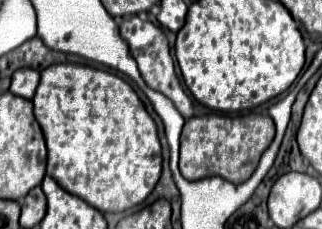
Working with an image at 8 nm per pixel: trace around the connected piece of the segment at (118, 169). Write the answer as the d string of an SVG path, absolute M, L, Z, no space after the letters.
M54 64L40 72L40 84L32 102L48 146L46 174L66 192L86 200L100 212L124 212L146 200L162 172L162 148L154 120L128 82L90 66Z

